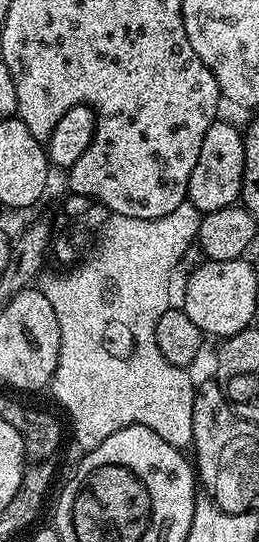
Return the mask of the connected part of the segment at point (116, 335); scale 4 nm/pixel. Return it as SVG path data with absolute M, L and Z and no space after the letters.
M188 201L182 202L177 208L173 208L173 212L169 212L169 216L161 216L160 218L141 220L140 218L130 218L120 214L108 217L108 222L104 224L103 231L99 234L99 247L96 248L95 255L92 258L85 259L83 263L80 261L78 265L71 268L76 268L76 270L71 270L68 274L61 275L60 278L44 277L42 279L42 282L44 281L41 282L43 295L45 300L49 300L49 304L53 304L53 312L57 312L57 328L61 328L61 352L57 356L57 368L54 376L51 377L49 390L50 393L55 393L56 400L67 409L67 414L71 417L71 430L75 433L73 434L73 441L85 451L97 448L97 444L101 444L109 436L113 436L113 432L121 432L121 428L129 428L130 426L149 428L153 432L157 432L157 436L161 436L161 440L180 448L191 446L193 400L195 399L196 383L191 382L190 376L187 375L190 373L184 367L169 364L169 360L165 360L165 356L161 356L161 352L155 343L155 322L161 320L161 316L165 316L167 310L172 309L171 273L176 273L185 250L198 239L200 217L198 208Z

